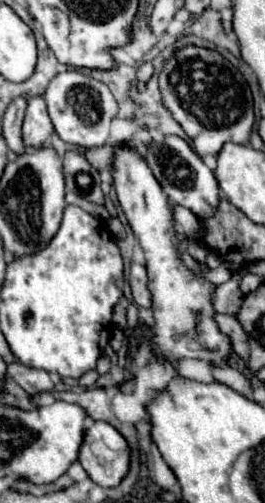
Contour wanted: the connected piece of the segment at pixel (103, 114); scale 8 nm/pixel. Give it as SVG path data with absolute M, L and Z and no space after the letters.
M66 71L56 75L50 81L44 99L46 99L54 129L62 141L84 147L84 149L100 147L108 143L110 121L118 115L118 103L104 83L92 77L86 77L80 71Z

